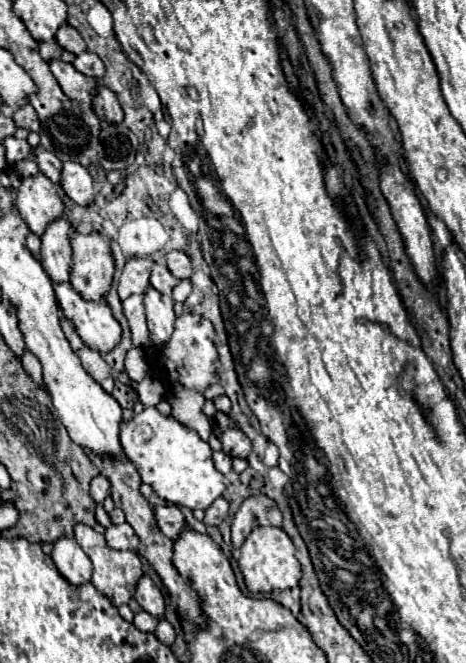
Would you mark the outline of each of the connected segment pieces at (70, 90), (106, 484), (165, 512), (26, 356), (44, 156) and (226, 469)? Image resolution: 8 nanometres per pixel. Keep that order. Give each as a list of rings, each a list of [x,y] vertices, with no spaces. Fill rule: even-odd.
[[[54,59],[54,61],[50,61],[50,69],[52,69],[52,75],[56,77],[56,81],[58,81],[58,85],[60,85],[60,89],[64,91],[66,97],[76,99],[84,105],[90,105],[90,101],[92,101],[90,91],[96,83],[94,79],[78,73],[74,69],[74,65],[70,65],[66,61],[56,61]]]
[[[96,475],[90,483],[90,493],[96,503],[102,503],[110,495],[110,481],[106,481],[106,477],[102,475]]]
[[[162,505],[162,507],[154,507],[154,515],[158,521],[158,527],[162,529],[162,533],[166,537],[170,537],[172,541],[176,541],[180,537],[180,533],[186,527],[186,519],[180,513],[180,509],[176,505]]]
[[[24,347],[24,353],[22,353],[22,365],[24,365],[24,369],[28,371],[28,375],[30,375],[38,385],[44,387],[44,381],[42,381],[42,363],[38,361],[38,357],[36,357],[34,353],[30,353],[28,347]]]
[[[41,146],[34,148],[34,161],[38,163],[38,169],[40,169],[56,187],[60,187],[62,161],[60,161],[54,153],[44,150]]]
[[[214,451],[214,465],[216,465],[216,469],[220,471],[220,473],[230,473],[232,471],[232,459],[224,453],[224,451]]]

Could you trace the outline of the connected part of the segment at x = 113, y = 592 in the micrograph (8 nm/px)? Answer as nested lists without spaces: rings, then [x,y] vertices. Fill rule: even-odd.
[[[76,525],[74,527],[74,537],[78,541],[78,545],[84,549],[84,553],[90,557],[92,565],[94,565],[94,573],[92,573],[92,583],[94,587],[112,599],[112,603],[118,607],[122,603],[128,603],[130,597],[134,595],[134,587],[136,581],[142,575],[142,563],[136,551],[118,551],[118,549],[110,549],[106,545],[106,539],[102,533],[96,533],[92,527],[88,525]]]

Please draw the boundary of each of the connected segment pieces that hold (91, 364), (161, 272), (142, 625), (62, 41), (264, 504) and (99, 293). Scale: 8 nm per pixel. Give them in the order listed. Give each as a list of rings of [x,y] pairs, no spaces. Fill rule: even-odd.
[[[82,347],[76,351],[76,357],[82,361],[82,367],[102,385],[102,389],[106,393],[110,393],[114,389],[114,377],[112,377],[112,369],[104,363],[102,355],[96,349],[90,347]]]
[[[156,263],[156,265],[152,267],[150,283],[152,283],[152,287],[154,287],[154,289],[158,289],[160,293],[170,295],[170,293],[172,293],[172,289],[180,283],[180,279],[176,279],[176,277],[168,271],[168,267],[166,267],[166,265],[158,265],[158,263]]]
[[[140,611],[134,615],[134,625],[140,629],[140,631],[146,631],[146,633],[152,633],[158,625],[158,617],[146,613],[146,611]]]
[[[62,25],[62,27],[58,29],[56,41],[58,41],[58,45],[60,45],[64,51],[70,51],[70,53],[74,53],[74,55],[86,51],[86,43],[84,43],[82,35],[80,35],[74,27],[70,27],[70,25]]]
[[[252,495],[242,501],[232,519],[232,545],[242,547],[244,539],[258,525],[282,527],[282,513],[278,505],[266,495]]]
[[[76,225],[72,229],[72,269],[70,285],[84,299],[100,301],[112,287],[114,257],[110,239],[102,233],[82,233]]]

